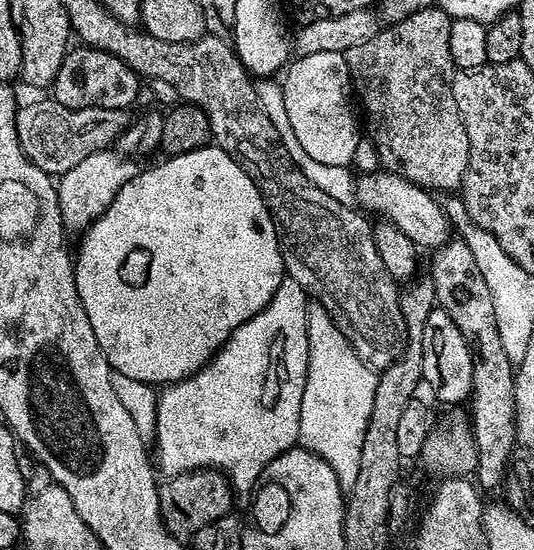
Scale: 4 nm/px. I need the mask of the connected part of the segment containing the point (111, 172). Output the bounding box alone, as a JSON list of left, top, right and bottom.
[58,148,137,233]

